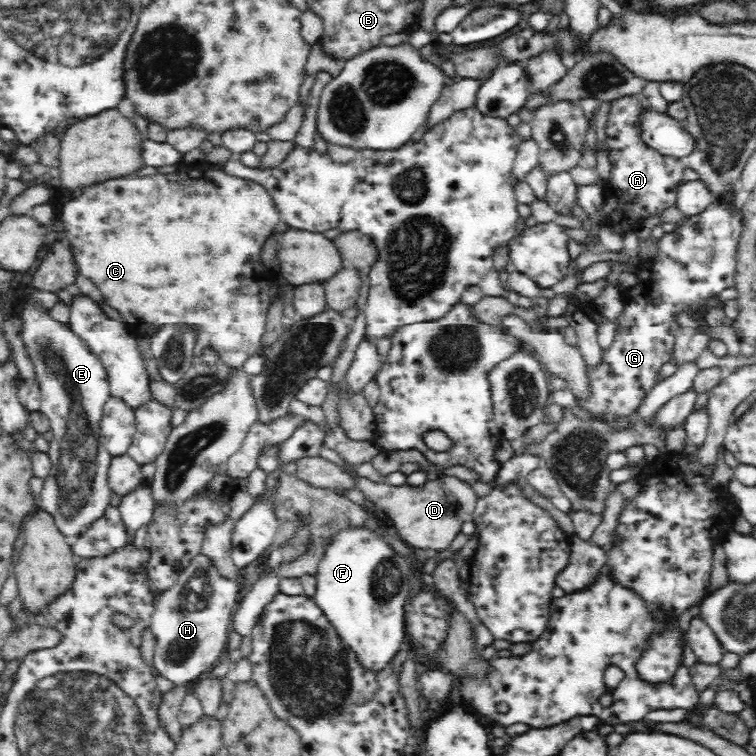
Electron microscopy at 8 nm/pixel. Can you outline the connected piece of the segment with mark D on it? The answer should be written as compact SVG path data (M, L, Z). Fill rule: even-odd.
M355 476L355 488L361 490L368 500L386 512L394 522L398 536L412 548L432 548L434 551L448 549L464 522L473 520L473 512L479 497L471 484L453 476L444 476L424 482L422 486L392 486L372 482L366 477Z

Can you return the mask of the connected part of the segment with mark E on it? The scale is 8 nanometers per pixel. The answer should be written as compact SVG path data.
M36 302L25 303L20 319L23 323L20 336L22 336L28 356L36 369L35 380L41 392L39 410L49 418L51 431L54 434L48 451L52 471L50 476L44 479L39 493L38 506L53 515L54 522L57 523L62 534L75 538L84 526L94 522L106 510L106 506L110 505L112 490L107 472L113 456L99 442L101 437L99 422L103 406L112 395L109 383L110 375L106 373L106 366L102 363L102 359L90 351L88 343L82 341L72 331L69 323L54 319L50 312L42 312L42 308Z

